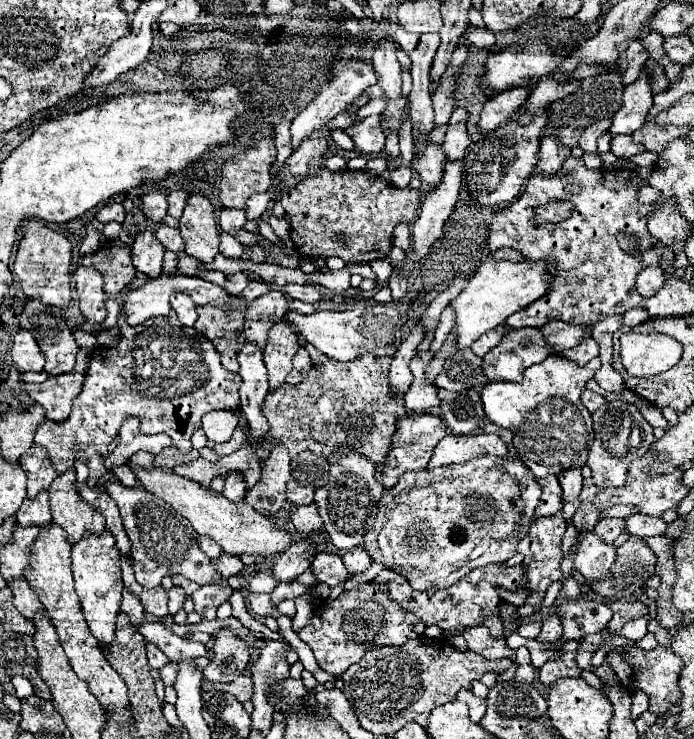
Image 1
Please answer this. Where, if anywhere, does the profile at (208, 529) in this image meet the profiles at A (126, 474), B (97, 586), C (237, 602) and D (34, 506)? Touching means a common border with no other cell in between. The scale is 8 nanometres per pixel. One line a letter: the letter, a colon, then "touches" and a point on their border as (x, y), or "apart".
A: touches (135, 475)
B: apart
C: apart
D: apart

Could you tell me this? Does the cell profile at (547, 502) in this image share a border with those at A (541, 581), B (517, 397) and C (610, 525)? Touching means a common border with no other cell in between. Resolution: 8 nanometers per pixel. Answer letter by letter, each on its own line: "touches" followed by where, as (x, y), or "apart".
A: touches (546, 517)
B: touches (548, 475)
C: apart

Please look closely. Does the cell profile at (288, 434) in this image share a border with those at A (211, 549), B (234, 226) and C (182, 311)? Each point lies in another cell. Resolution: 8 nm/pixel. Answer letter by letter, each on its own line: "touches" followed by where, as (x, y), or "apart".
A: apart
B: apart
C: apart

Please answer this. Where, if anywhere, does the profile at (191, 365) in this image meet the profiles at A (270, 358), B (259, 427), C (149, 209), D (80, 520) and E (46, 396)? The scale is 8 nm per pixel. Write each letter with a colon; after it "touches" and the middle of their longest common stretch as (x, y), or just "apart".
A: apart
B: touches (239, 389)
C: apart
D: touches (67, 471)
E: touches (76, 396)

